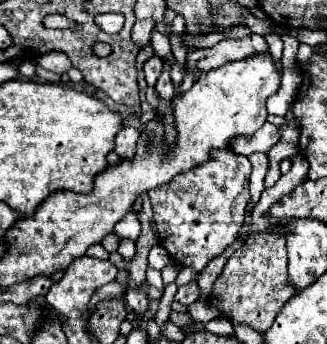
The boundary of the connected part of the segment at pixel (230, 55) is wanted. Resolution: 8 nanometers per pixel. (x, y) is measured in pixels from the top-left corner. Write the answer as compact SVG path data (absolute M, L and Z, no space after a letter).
M252 34L242 40L222 40L206 50L188 50L186 68L214 70L234 60L244 60L252 54L268 52L268 42L260 34Z

